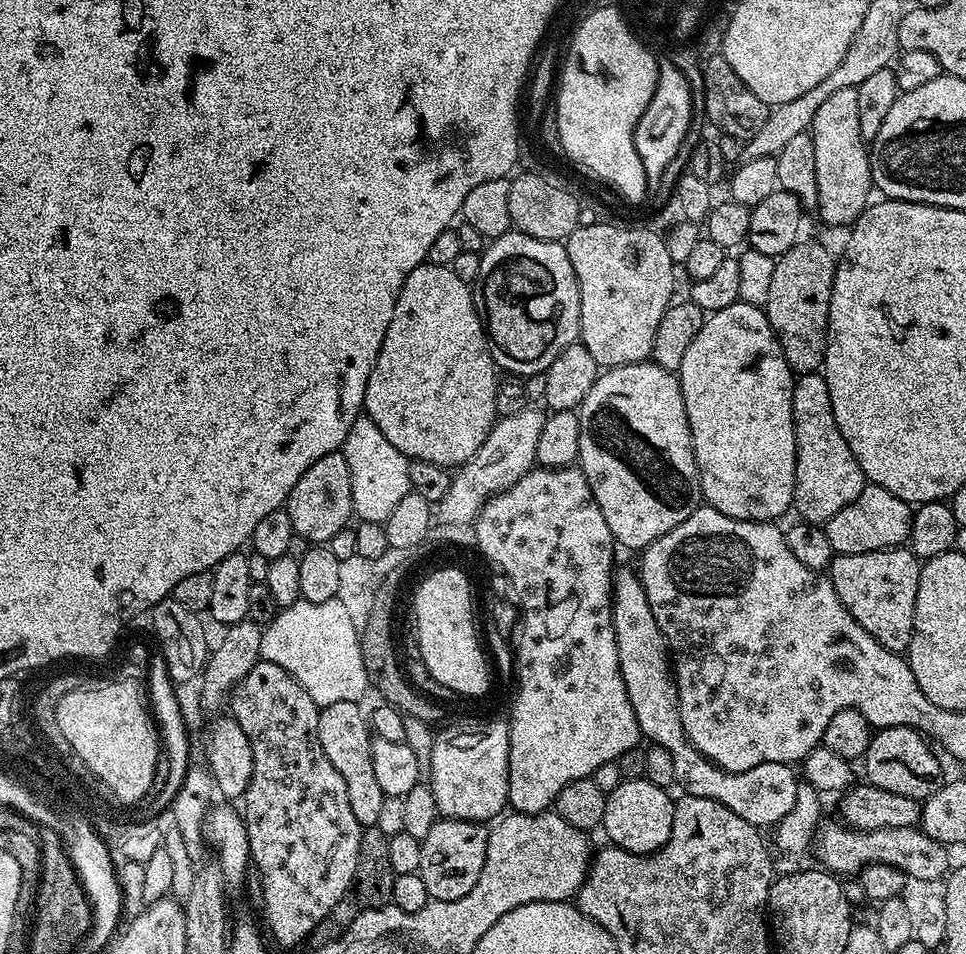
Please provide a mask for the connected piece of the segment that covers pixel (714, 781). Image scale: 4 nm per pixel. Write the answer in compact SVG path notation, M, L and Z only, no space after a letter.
M628 568L615 573L612 578L612 621L614 622L614 634L618 642L618 662L622 670L622 682L626 682L626 694L630 698L630 706L634 710L634 718L640 727L641 737L649 745L657 744L666 750L674 758L674 778L681 793L698 798L710 798L714 802L722 802L738 818L750 822L761 830L771 829L794 807L798 797L798 786L801 777L797 769L790 764L782 762L762 762L762 766L750 766L750 770L741 772L725 772L717 764L713 764L688 741L686 730L682 726L682 710L678 698L678 686L674 675L674 664L670 659L670 649L665 640L658 622L654 618L654 610L650 610L650 598L646 598L646 590L639 575Z

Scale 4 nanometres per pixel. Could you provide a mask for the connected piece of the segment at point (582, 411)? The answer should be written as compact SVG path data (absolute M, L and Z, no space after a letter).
M653 362L627 364L601 371L590 386L590 394L578 409L578 467L586 474L590 490L610 526L610 534L621 549L643 550L662 538L674 526L686 522L694 510L701 507L700 475L692 449L692 435L682 402L680 381L675 371L668 371Z

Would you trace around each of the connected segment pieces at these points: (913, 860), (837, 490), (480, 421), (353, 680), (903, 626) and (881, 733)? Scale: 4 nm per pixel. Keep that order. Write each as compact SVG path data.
M840 822L835 823L826 826L824 824L814 837L814 853L816 852L817 858L824 863L821 865L833 874L848 878L859 874L872 863L888 863L902 869L914 879L943 880L950 871L949 849L939 840L931 840L919 827L879 828L860 832L857 828L849 828Z
M806 372L795 377L792 385L792 417L796 423L796 485L794 486L794 512L797 512L801 521L827 525L830 518L834 518L834 514L838 514L838 510L842 510L842 506L850 506L850 502L854 502L854 498L858 498L858 494L862 494L866 483L862 466L858 466L858 458L854 458L854 454L850 450L850 446L846 446L846 438L842 438L842 430L838 430L838 422L834 422L834 406L830 406L830 390L826 386L823 375L820 372Z
M423 263L418 265L402 282L402 290L396 299L394 306L394 318L390 318L390 326L386 330L386 338L380 347L378 358L370 370L370 378L366 382L366 394L364 395L363 411L382 430L383 436L396 447L403 456L408 457L409 461L421 460L422 462L434 462L438 466L452 470L461 464L465 464L486 442L493 424L496 423L498 415L495 406L495 392L498 379L498 369L492 360L492 349L488 334L484 330L484 322L480 318L480 312L476 308L476 297L473 289L450 266L438 266L437 264Z
M337 598L330 602L306 602L298 599L288 607L281 607L269 624L263 625L262 650L263 659L274 662L274 666L282 666L296 681L314 698L321 708L334 706L334 702L363 701L364 691L369 691L366 662L360 649L360 633L358 624L352 621L353 609L343 599Z
M911 547L883 548L866 554L839 554L833 555L830 565L830 579L842 606L846 606L848 613L886 650L891 652L907 653L910 638L914 630L914 602L918 598L918 578L920 577L919 556L912 553Z
M881 728L864 751L863 779L882 790L890 790L890 794L902 794L906 798L923 801L935 794L946 780L944 768L931 747L933 745L915 728Z

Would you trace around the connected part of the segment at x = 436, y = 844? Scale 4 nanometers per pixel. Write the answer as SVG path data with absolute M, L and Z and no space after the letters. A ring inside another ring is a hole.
M441 818L430 826L430 834L420 841L422 866L419 874L422 882L426 882L431 899L453 900L474 890L474 882L478 882L478 874L482 874L482 866L486 862L488 834L489 829L479 820Z

